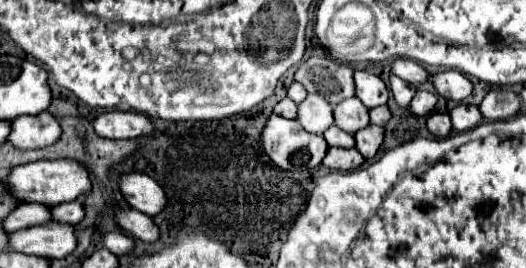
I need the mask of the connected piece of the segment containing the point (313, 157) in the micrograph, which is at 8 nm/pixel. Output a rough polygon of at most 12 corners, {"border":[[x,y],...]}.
{"border":[[271,115],[261,131],[263,151],[283,171],[321,165],[323,135],[299,121]]}

